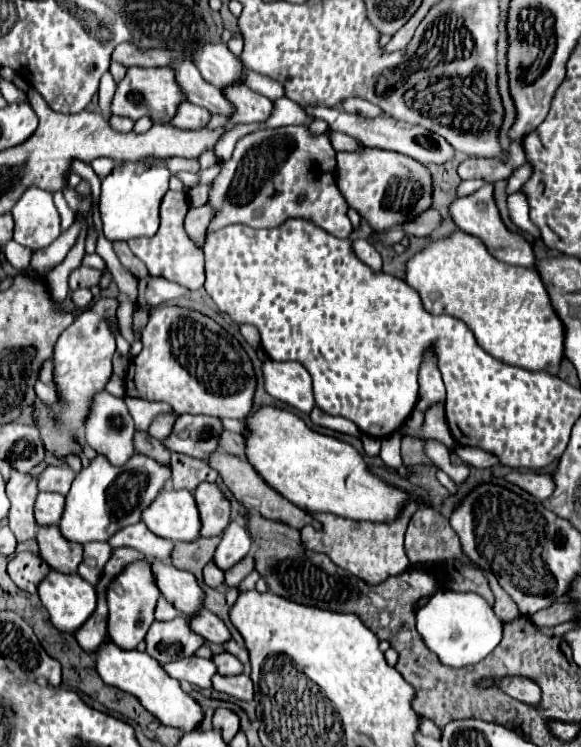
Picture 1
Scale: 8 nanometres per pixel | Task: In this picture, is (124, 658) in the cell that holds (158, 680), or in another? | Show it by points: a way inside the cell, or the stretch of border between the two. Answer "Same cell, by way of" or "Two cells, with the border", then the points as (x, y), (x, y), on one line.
Same cell, by way of (143, 661)

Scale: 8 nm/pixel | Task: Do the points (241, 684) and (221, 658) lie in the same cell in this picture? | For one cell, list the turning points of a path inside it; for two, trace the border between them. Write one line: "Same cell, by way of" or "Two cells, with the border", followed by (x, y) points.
Two cells, with the border (217, 674), (223, 676), (236, 676), (244, 672)

